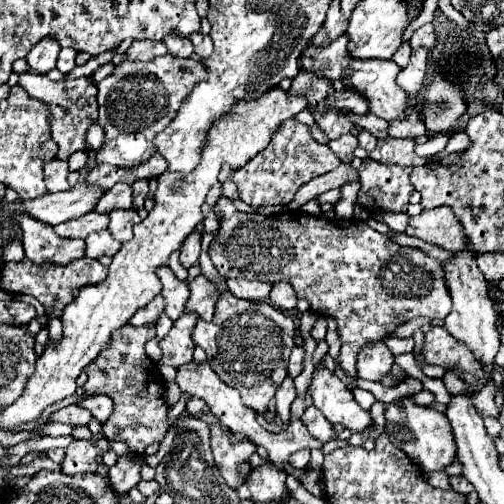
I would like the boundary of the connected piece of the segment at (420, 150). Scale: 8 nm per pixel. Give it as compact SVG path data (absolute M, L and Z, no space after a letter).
M437 134L437 136L434 136L428 142L425 142L425 144L417 144L417 146L415 146L415 154L421 156L421 158L430 158L442 151L446 147L448 141L449 136Z

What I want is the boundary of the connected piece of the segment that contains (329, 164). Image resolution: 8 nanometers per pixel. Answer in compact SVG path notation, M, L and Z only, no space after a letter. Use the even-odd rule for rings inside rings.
M285 120L277 132L273 134L267 150L259 154L259 158L253 158L243 166L243 170L237 170L233 174L233 182L239 188L239 198L249 206L271 206L271 204L289 204L295 196L295 192L307 184L311 178L331 172L341 164L341 160L329 150L329 146L317 144L311 136L309 126L297 122L297 120Z

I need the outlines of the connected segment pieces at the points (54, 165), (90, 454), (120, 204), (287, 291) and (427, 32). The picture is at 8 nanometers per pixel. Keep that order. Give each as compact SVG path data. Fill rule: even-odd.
M51 160L45 166L45 184L47 184L47 192L61 192L69 188L67 182L67 162L59 162L59 160Z
M75 440L67 446L67 456L61 464L61 470L69 476L81 474L81 472L97 472L97 448L93 442L87 440Z
M115 184L113 188L109 188L103 198L99 200L99 204L95 206L95 212L111 212L115 208L123 208L129 210L133 208L133 190L129 184Z
M275 282L269 294L269 300L271 300L271 306L277 310L291 310L297 304L297 296L289 282Z
M425 24L421 28L417 28L409 40L409 44L413 48L419 48L419 46L427 46L431 48L435 44L435 34L433 34L433 24Z

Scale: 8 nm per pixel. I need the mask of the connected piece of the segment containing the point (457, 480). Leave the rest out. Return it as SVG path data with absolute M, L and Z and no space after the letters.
M449 476L449 484L455 492L461 492L461 494L471 494L473 490L473 486L467 480L463 480L461 476Z

